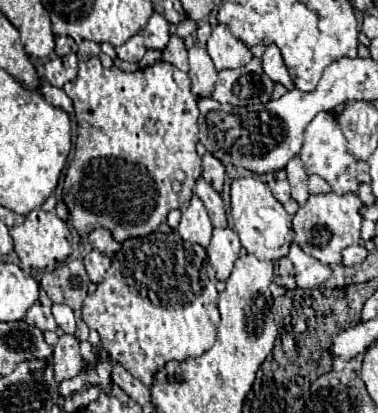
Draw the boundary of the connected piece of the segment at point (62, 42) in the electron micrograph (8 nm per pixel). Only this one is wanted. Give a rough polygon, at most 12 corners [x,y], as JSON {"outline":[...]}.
{"outline":[[71,37],[55,39],[55,53],[69,55],[77,51]]}

